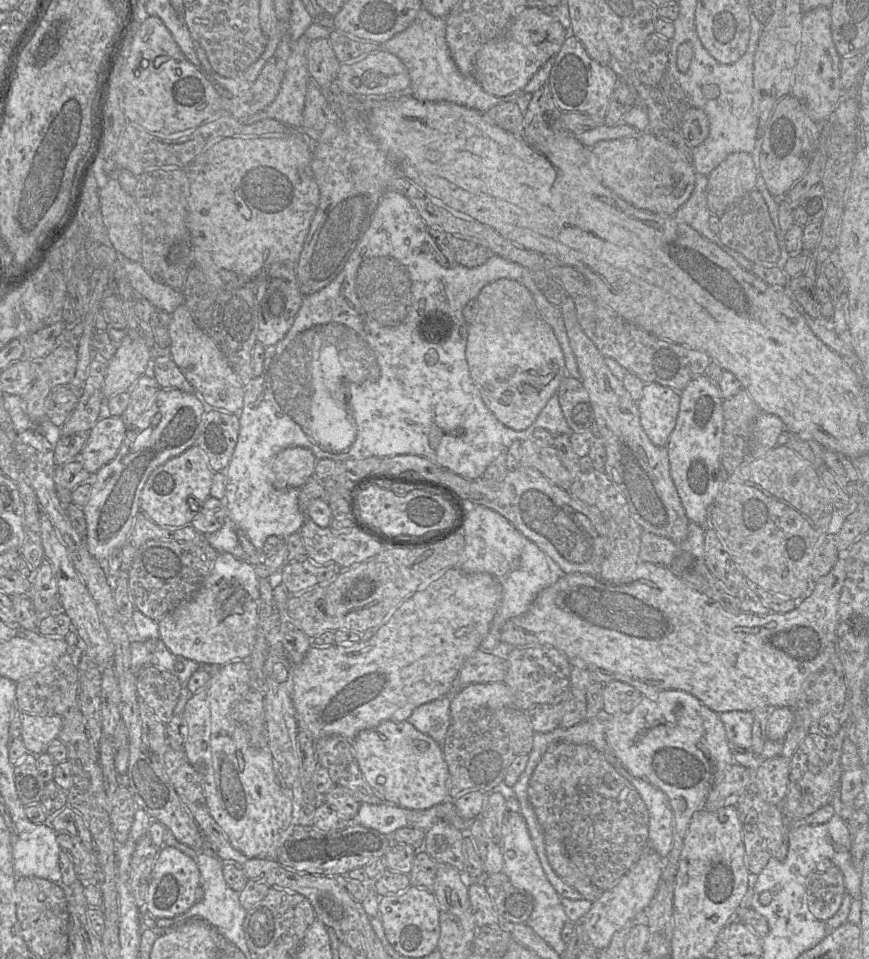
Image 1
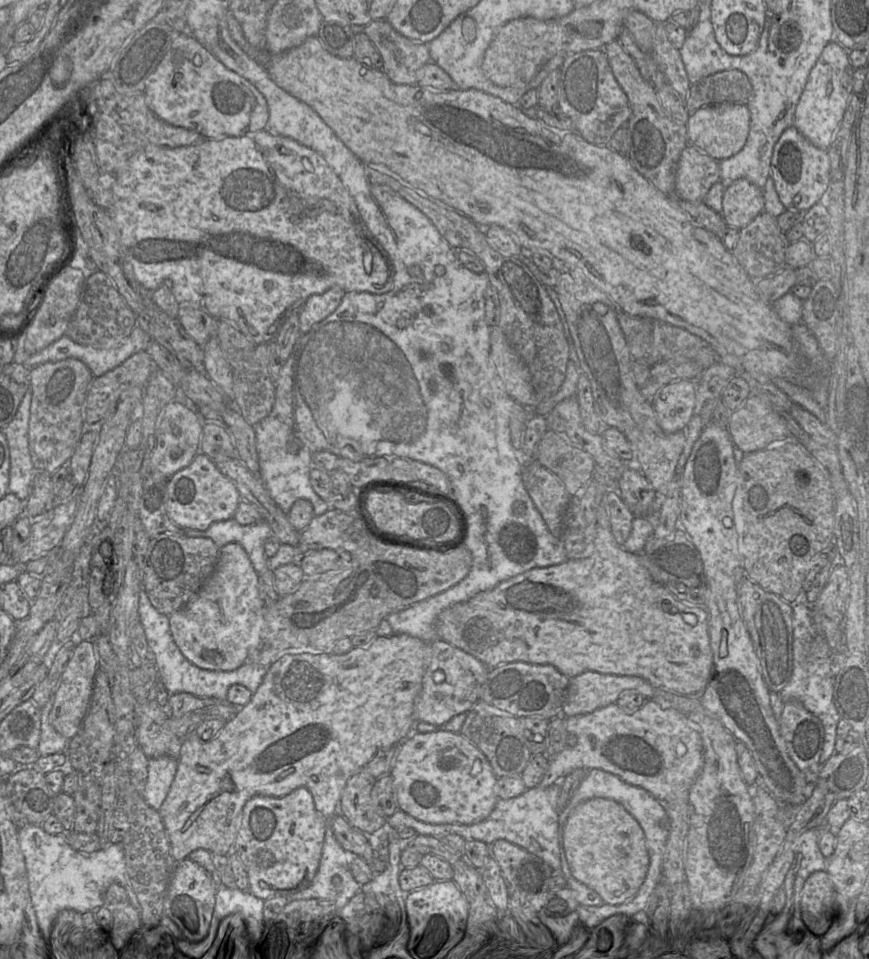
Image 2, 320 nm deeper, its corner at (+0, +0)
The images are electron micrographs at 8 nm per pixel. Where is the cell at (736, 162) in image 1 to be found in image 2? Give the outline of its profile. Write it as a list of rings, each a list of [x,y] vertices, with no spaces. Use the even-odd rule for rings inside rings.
[[[744,178],[728,186],[722,199],[722,216],[727,226],[742,229],[764,211],[763,190]]]

